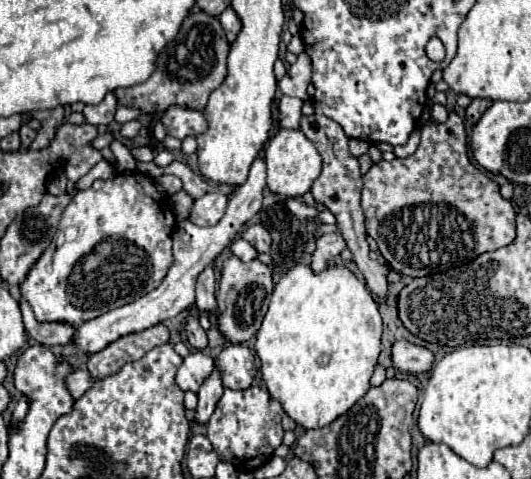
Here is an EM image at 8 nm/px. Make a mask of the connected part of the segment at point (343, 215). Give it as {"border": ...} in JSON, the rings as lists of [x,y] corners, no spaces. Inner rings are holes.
{"border":[[[309,114],[309,116],[301,116],[301,128],[299,128],[319,150],[321,158],[323,158],[323,170],[319,174],[319,178],[313,182],[311,192],[313,198],[321,204],[327,206],[327,210],[331,210],[331,214],[335,214],[337,218],[337,228],[341,232],[341,236],[347,242],[347,248],[353,254],[353,262],[357,264],[357,268],[361,270],[361,274],[365,276],[367,288],[377,294],[377,298],[381,302],[385,302],[387,296],[387,266],[375,262],[369,258],[369,244],[367,244],[367,230],[365,230],[365,218],[359,206],[359,196],[361,196],[361,172],[359,172],[359,162],[357,158],[349,152],[347,146],[347,136],[343,132],[343,128],[333,122],[331,118],[323,116],[323,114]]]}

